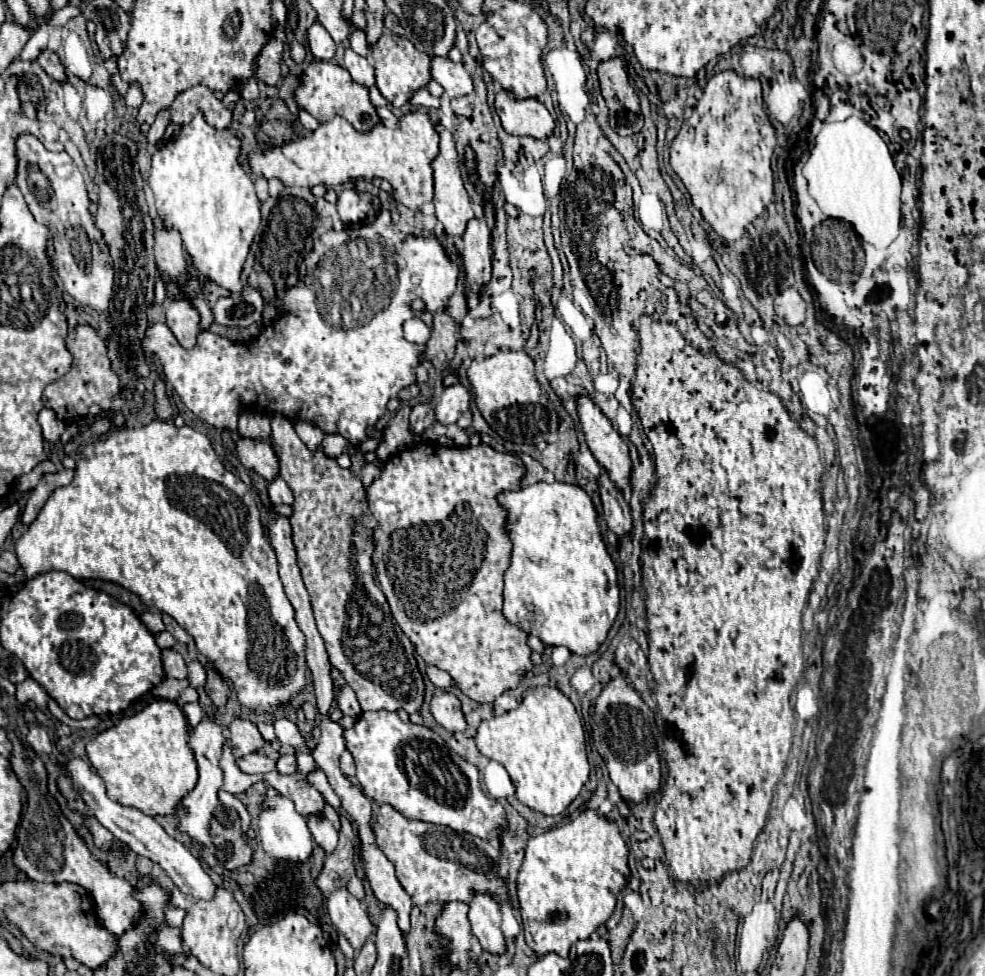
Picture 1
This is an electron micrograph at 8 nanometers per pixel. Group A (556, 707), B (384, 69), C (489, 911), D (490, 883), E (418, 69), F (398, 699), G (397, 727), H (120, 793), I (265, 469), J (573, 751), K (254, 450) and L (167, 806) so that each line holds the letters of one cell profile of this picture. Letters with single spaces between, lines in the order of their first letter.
A J
B E
C
D
F
G
H L
I K

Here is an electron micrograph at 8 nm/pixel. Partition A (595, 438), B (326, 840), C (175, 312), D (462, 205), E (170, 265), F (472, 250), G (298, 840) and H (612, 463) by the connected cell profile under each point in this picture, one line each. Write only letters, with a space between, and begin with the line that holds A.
A H
B
C
D
E
F
G

